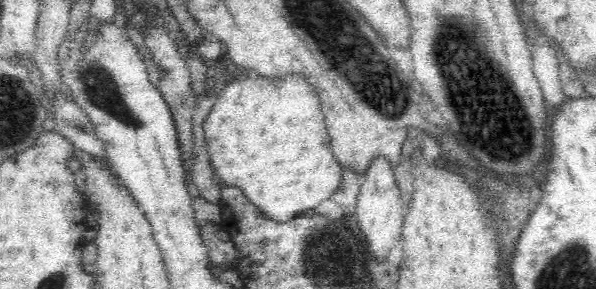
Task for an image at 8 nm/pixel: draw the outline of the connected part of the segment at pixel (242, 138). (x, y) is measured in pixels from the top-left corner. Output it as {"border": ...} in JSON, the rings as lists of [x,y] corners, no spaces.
{"border":[[[298,73],[282,77],[260,75],[256,79],[243,77],[229,82],[218,89],[216,103],[204,121],[203,128],[217,180],[222,185],[241,187],[250,202],[276,221],[285,222],[294,219],[295,215],[314,210],[324,199],[332,197],[342,183],[343,167],[334,159],[330,149],[320,97],[314,87],[310,87],[306,77]]]}

